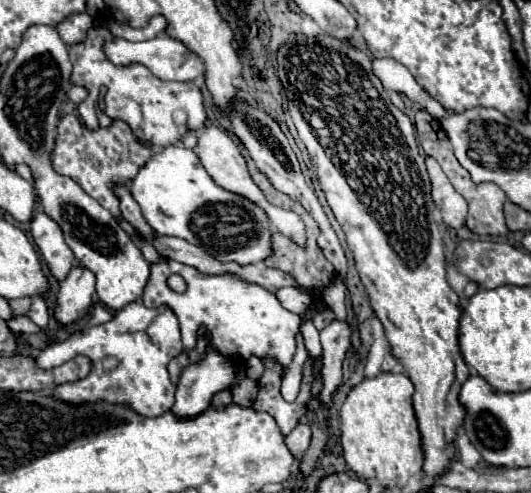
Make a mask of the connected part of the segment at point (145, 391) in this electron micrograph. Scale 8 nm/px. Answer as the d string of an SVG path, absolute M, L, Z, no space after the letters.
M129 303L123 309L119 309L111 321L103 325L85 327L83 331L77 331L67 339L57 341L47 349L43 349L37 355L37 365L43 369L51 369L73 359L75 355L85 355L93 361L91 373L81 381L59 385L53 391L53 397L69 403L79 401L125 403L145 417L157 417L169 411L175 403L173 395L175 385L171 383L167 371L167 365L173 357L173 347L177 347L177 355L185 353L175 313L165 305L149 309L143 303Z

